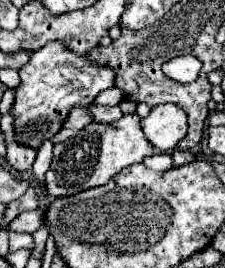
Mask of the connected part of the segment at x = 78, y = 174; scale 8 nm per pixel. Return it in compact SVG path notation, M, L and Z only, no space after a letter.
M137 113L123 115L113 123L91 123L87 129L83 129L83 133L71 137L71 141L55 143L53 161L45 175L49 195L65 197L89 187L105 185L123 167L141 163L147 155L153 155L153 145L147 141L147 137L143 137L141 117Z

